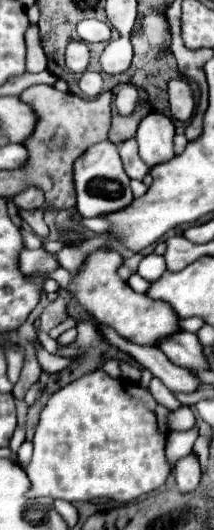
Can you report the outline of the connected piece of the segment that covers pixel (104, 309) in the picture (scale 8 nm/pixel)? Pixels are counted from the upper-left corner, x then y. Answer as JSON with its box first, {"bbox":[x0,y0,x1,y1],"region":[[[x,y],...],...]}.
{"bbox":[39,248,179,346],"region":[[[97,248],[85,258],[85,262],[81,264],[77,274],[71,274],[65,268],[55,268],[51,272],[39,272],[39,276],[55,280],[61,286],[61,290],[71,292],[71,296],[75,300],[79,300],[79,304],[91,316],[95,316],[95,320],[99,324],[115,328],[123,338],[127,338],[127,340],[131,340],[135,344],[155,346],[155,342],[159,338],[169,336],[169,334],[179,330],[179,326],[177,326],[179,318],[165,302],[151,300],[151,298],[147,298],[143,294],[135,294],[131,290],[131,286],[127,282],[123,282],[119,278],[119,274],[117,274],[117,268],[121,266],[121,262],[123,262],[123,258],[121,258],[121,254],[117,250]]]}

